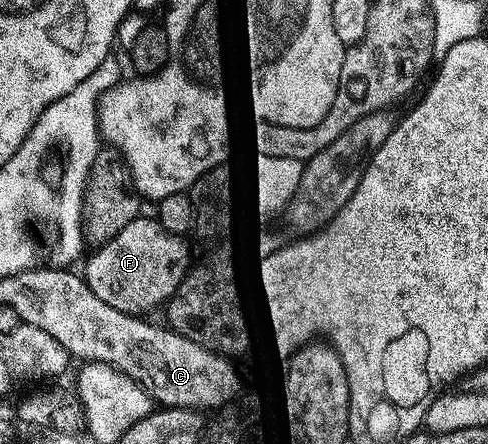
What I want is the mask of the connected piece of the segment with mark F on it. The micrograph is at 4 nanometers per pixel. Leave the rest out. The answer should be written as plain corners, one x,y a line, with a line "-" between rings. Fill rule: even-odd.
138,216
107,244
89,258
83,277
94,294
127,315
137,316
151,307
157,308
167,288
175,281
178,265
191,255
191,248
177,234
168,234
157,222

